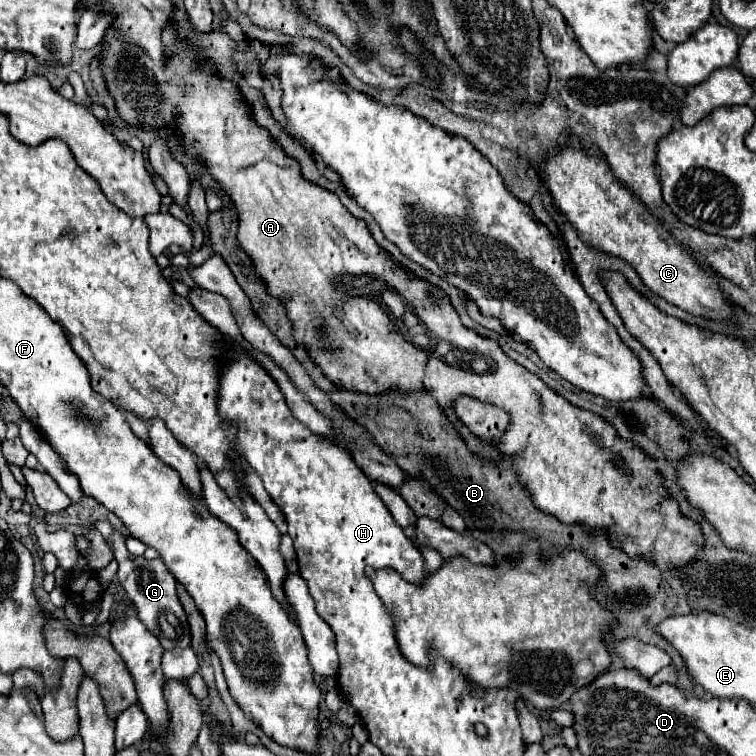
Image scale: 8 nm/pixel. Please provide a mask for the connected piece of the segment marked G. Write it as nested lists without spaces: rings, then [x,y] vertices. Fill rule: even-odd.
[[[118,531],[112,533],[112,549],[114,557],[118,561],[118,581],[122,589],[126,591],[128,599],[136,605],[138,617],[144,621],[150,633],[154,633],[164,649],[176,649],[176,647],[188,647],[192,643],[190,637],[190,625],[186,619],[186,613],[178,601],[176,595],[176,579],[168,571],[168,567],[158,561],[158,565],[146,565],[144,557],[134,557],[126,549],[126,537]]]

